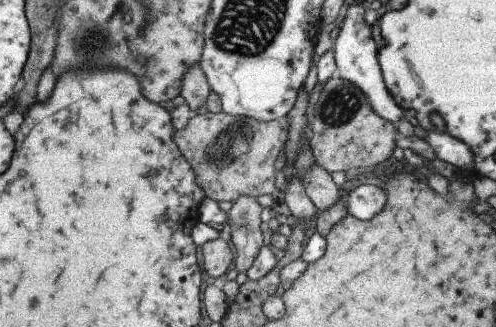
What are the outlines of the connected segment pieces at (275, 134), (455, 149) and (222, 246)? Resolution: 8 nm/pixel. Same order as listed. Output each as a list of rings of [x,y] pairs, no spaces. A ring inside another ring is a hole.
[[[224,113],[194,114],[184,129],[177,129],[172,136],[174,144],[178,146],[186,162],[192,166],[196,174],[196,184],[202,188],[204,196],[216,202],[236,201],[240,196],[259,197],[263,194],[271,195],[274,192],[276,178],[280,174],[274,172],[274,162],[282,150],[285,133],[282,131],[283,123],[276,120],[258,122],[253,118],[230,116]]]
[[[430,114],[432,122],[436,124],[436,130],[428,134],[428,142],[430,146],[434,148],[434,152],[438,154],[440,160],[448,162],[448,164],[454,164],[458,168],[466,168],[466,170],[474,170],[472,166],[472,150],[468,148],[468,144],[462,144],[462,140],[458,138],[452,138],[448,136],[442,128],[442,118],[436,116],[436,114]]]
[[[222,238],[210,240],[202,246],[204,270],[210,278],[217,279],[218,283],[225,279],[228,269],[232,268],[233,261],[231,246]]]

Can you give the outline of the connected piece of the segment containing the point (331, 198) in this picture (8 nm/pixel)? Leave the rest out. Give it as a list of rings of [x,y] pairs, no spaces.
[[[317,165],[302,174],[302,184],[317,210],[328,210],[341,200],[339,180]]]

